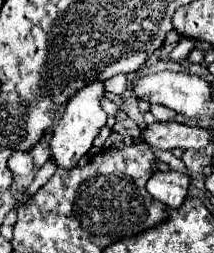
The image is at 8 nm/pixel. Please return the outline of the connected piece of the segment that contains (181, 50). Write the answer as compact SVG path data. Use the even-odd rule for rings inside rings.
M186 37L180 38L178 44L174 47L172 52L170 53L171 60L173 62L179 63L185 61L192 48L194 48L193 40Z

